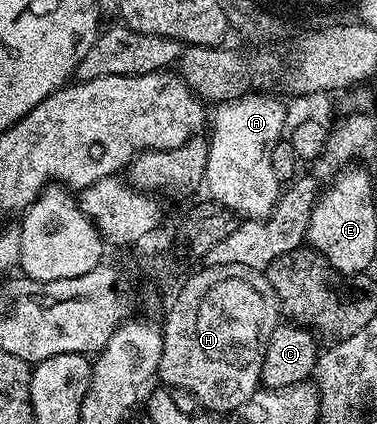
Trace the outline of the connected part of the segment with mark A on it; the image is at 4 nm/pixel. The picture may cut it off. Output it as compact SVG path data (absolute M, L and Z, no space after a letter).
M252 92L242 93L240 97L233 98L229 101L216 103L211 110L211 130L213 126L213 135L208 135L209 155L206 158L206 170L204 178L204 189L209 189L208 197L214 202L218 202L223 208L227 208L232 214L236 214L241 220L264 220L269 217L269 213L275 208L277 199L283 193L283 183L275 176L275 171L271 168L271 152L275 148L275 144L282 141L283 135L287 130L287 122L285 126L285 106L277 98L272 98L269 94L251 94Z

